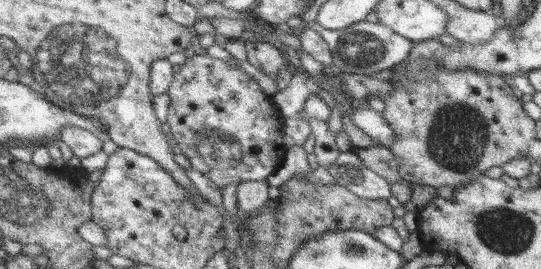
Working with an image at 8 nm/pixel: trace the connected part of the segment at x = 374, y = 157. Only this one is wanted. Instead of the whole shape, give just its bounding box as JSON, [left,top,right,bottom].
[350,145,402,185]

